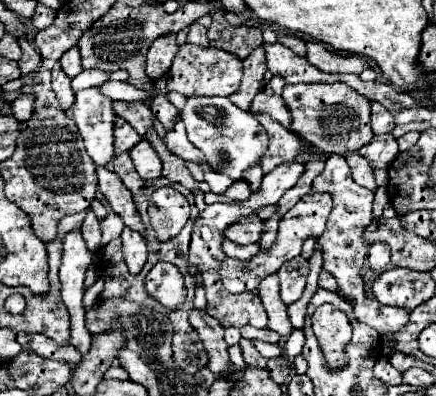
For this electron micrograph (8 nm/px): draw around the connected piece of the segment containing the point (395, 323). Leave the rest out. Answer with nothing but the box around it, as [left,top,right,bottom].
[313,155,409,333]

